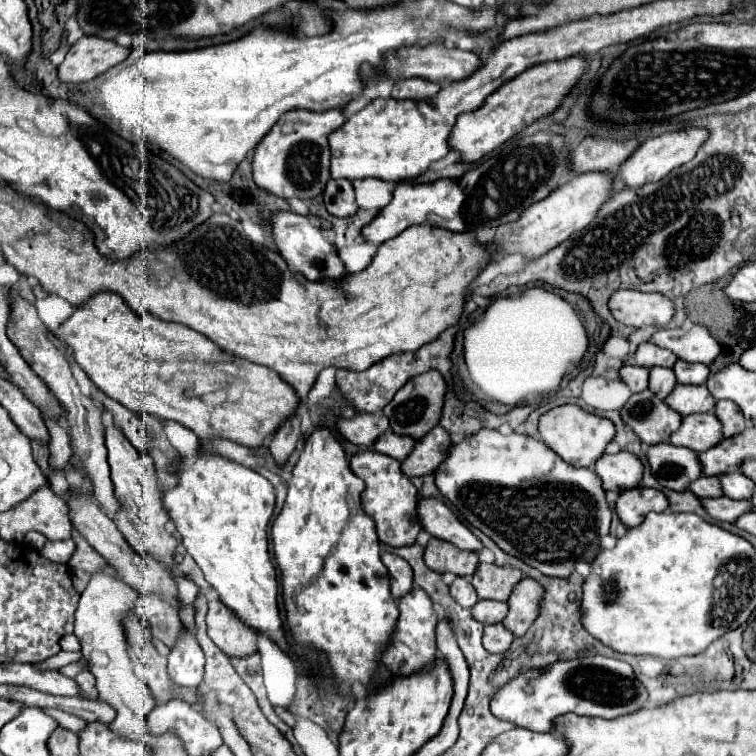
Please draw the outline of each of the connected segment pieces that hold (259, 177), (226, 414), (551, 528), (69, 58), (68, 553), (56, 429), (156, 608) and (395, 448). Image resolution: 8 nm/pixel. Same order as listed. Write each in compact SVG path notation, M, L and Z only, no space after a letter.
M346 106L324 110L322 114L316 114L314 110L290 110L290 114L282 114L274 124L274 130L270 130L254 150L254 182L284 200L318 196L330 180L328 134L344 124L344 110Z
M98 292L86 300L84 306L74 308L70 318L60 324L52 338L66 342L66 346L72 350L74 362L112 400L120 402L132 412L146 412L164 420L174 420L190 428L200 440L226 438L240 446L260 448L272 438L286 418L296 414L300 406L294 388L282 382L274 370L234 358L186 326L138 316L134 310L130 312L124 300L114 292Z
M480 430L476 432L472 438L462 440L458 444L452 444L448 450L448 458L444 458L444 462L434 470L434 478L436 478L436 486L438 490L456 506L456 510L478 530L482 530L488 538L492 538L506 554L516 556L520 560L524 560L528 566L540 570L544 576L558 576L558 578L566 578L574 572L574 564L584 560L584 562L592 562L598 554L600 554L600 538L608 534L610 530L610 520L612 520L612 512L608 508L608 502L604 498L604 490L602 490L602 482L600 478L590 470L590 468L574 468L566 462L562 462L562 458L558 458L544 442L532 438L532 436L524 436L524 434L500 434L496 430Z
M82 36L76 44L72 44L64 62L58 68L58 76L62 82L88 82L116 64L124 62L130 54L130 48L116 44L114 40Z
M70 538L70 540L62 540L62 542L48 542L40 552L42 552L44 558L48 558L48 560L52 560L52 562L66 564L66 562L72 558L74 550L76 550L76 544L74 544L74 540Z
M43 416L51 440L49 443L49 464L57 470L63 470L72 456L70 436L57 420Z
M138 596L134 600L134 614L138 614L140 620L150 624L150 632L154 638L162 640L168 648L178 642L178 634L182 632L182 622L178 618L178 612L172 610L172 606L160 598L152 596Z
M388 430L386 434L382 434L374 444L372 444L372 450L374 452L380 452L380 454L386 454L390 458L396 458L398 462L402 462L410 452L412 452L412 446L414 446L414 440L408 438L408 436L398 436L394 434L392 430Z

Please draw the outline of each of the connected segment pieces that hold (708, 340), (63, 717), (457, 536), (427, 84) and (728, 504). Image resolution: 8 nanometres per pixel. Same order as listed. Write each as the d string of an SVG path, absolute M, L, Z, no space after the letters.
M696 324L678 330L658 330L652 334L652 342L674 352L684 362L710 364L720 354L720 344L708 334L704 326Z
M45 708L44 711L49 716L54 718L59 723L60 726L74 733L78 733L80 730L84 729L84 727L86 726L86 722L84 720L80 720L81 718L78 718L72 714L63 712L59 709Z
M422 498L418 504L418 518L426 532L454 544L460 550L480 552L484 548L484 544L440 500Z
M410 78L410 80L398 80L392 88L392 98L412 98L412 100L424 100L434 98L440 90L440 84L424 80L424 78Z
M718 496L718 498L704 498L700 500L704 510L714 518L714 520L720 520L720 522L734 522L740 514L752 510L750 502L746 500L730 500L726 496Z

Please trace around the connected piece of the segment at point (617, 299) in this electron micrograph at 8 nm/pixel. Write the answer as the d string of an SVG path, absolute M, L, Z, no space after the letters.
M616 290L608 300L608 308L618 322L632 328L664 328L674 316L674 304L656 292L648 294L634 290Z

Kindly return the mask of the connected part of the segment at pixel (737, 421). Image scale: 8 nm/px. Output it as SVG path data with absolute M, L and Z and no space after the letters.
M718 400L716 408L714 408L714 416L722 422L722 434L726 438L730 438L746 428L746 418L738 410L738 406L734 406L734 402L730 402L730 400Z

